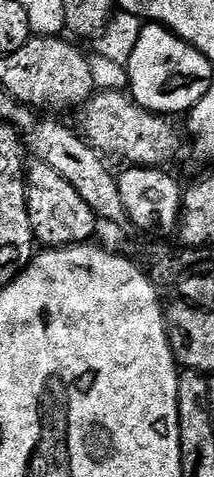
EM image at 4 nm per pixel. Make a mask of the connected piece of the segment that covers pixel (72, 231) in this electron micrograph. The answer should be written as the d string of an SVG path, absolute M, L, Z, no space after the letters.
M40 161L34 162L27 171L27 194L29 196L29 220L33 226L33 237L38 244L46 248L72 247L75 243L88 243L94 237L93 230L99 226L99 220L91 205L75 193L75 188L51 165Z

